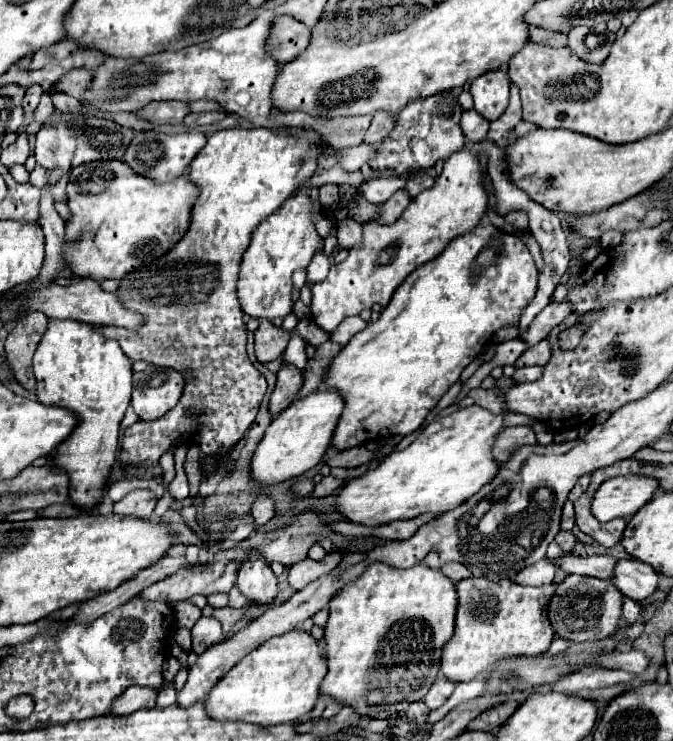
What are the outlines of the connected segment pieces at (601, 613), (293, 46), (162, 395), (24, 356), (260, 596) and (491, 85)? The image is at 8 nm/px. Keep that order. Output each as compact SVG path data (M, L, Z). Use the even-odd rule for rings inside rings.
M569 574L555 590L551 604L547 606L547 614L555 636L561 636L571 642L597 642L611 636L611 632L619 628L621 604L623 594L617 588L613 588L609 580Z
M275 16L271 26L271 36L267 42L267 52L277 64L285 64L301 54L311 40L311 28L297 22L291 16Z
M147 366L143 372L133 374L131 406L139 420L159 420L177 406L183 386L185 380L177 370Z
M31 312L17 320L17 326L11 330L11 334L5 340L5 358L7 364L15 376L15 380L25 390L35 390L35 376L31 358L39 344L39 338L43 338L43 332L47 330L49 318L41 312Z
M251 552L251 558L243 560L237 576L237 588L251 604L271 604L279 592L277 576L257 552Z
M493 70L473 80L473 108L489 122L497 120L509 104L509 76L505 70Z

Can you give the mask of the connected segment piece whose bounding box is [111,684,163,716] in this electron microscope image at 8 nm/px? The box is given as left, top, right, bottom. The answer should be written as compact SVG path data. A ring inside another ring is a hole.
M163 684L159 688L143 688L143 686L131 686L121 698L117 698L111 706L113 714L119 716L127 716L129 712L137 712L141 708L153 708L159 690L163 688Z

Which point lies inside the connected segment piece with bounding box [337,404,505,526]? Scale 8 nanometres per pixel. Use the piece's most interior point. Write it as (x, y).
(450, 460)

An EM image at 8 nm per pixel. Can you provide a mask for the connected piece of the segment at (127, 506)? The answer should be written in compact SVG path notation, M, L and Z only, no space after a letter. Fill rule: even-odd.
M135 490L129 492L125 498L115 502L113 512L119 516L131 516L131 518L151 518L151 512L157 504L157 498L151 490Z

